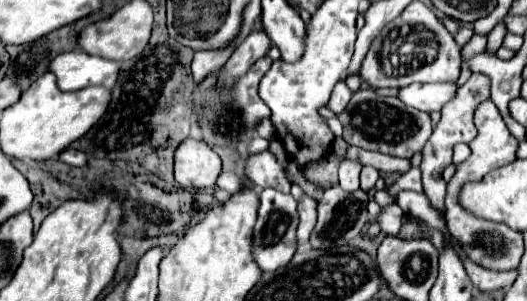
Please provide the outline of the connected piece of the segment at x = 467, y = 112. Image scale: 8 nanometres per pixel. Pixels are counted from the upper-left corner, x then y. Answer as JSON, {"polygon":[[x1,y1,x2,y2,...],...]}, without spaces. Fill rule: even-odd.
{"polygon":[[474,73,456,93,454,99,450,99,442,107,442,119,434,127,434,133,426,147,422,149,422,183,424,183,424,195,430,199,430,205,444,217,446,207,444,207,444,197,446,197,446,181,442,179,442,171,452,163,452,147,456,143,470,143,476,137,476,125,474,125,474,111,476,107,490,99,490,79,482,73]]}

